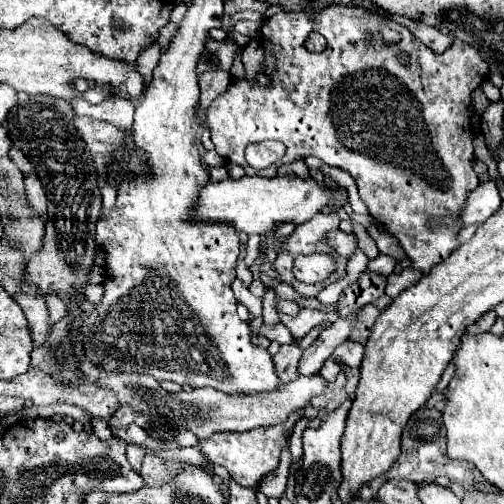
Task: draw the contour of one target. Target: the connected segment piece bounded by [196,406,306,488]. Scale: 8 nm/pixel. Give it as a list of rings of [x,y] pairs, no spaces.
[[[306,406],[302,410],[296,410],[294,414],[290,414],[290,418],[284,424],[278,426],[264,426],[264,428],[254,428],[248,432],[220,432],[220,434],[212,434],[206,440],[198,440],[198,450],[212,462],[212,464],[220,464],[224,466],[232,480],[238,482],[244,488],[258,488],[260,480],[270,474],[272,470],[278,468],[280,462],[280,454],[284,450],[288,450],[290,446],[290,428],[294,426],[294,422],[304,414]]]

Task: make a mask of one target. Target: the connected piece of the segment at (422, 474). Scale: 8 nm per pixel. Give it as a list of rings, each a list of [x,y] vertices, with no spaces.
[[[422,408],[414,412],[402,432],[402,454],[396,466],[390,468],[386,478],[412,480],[412,482],[432,482],[438,474],[444,476],[444,450],[446,450],[446,430],[436,408]]]

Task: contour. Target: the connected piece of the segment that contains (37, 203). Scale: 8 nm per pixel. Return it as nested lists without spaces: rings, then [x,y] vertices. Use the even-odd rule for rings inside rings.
[[[30,172],[30,174],[26,174],[24,184],[26,184],[26,194],[28,194],[28,202],[30,202],[32,210],[36,214],[44,216],[46,214],[46,202],[48,202],[48,198],[46,198],[46,190],[44,190],[40,178]]]

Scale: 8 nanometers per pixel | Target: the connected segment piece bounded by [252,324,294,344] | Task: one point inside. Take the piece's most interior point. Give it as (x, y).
(280, 333)

